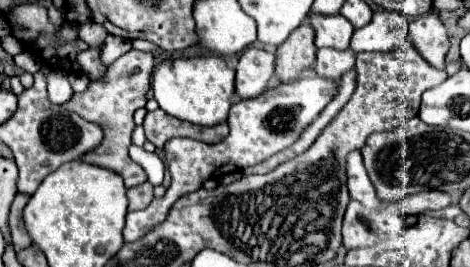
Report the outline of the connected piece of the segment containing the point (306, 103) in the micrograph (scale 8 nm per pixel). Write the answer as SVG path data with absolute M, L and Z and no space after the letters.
M306 76L292 84L278 84L276 88L270 88L264 94L260 94L258 98L240 100L232 104L230 116L228 116L230 134L220 144L202 144L190 138L168 140L164 146L164 154L166 154L168 170L172 174L170 188L162 198L154 198L154 202L144 210L126 214L124 240L134 242L142 238L146 232L150 232L154 226L162 224L168 218L168 212L174 206L174 202L184 194L200 190L208 178L220 178L228 172L236 172L236 170L244 170L248 166L260 164L270 156L278 154L280 150L292 146L300 138L304 128L318 118L318 114L326 108L326 104L334 98L336 92L338 92L338 84L318 76L314 78Z

